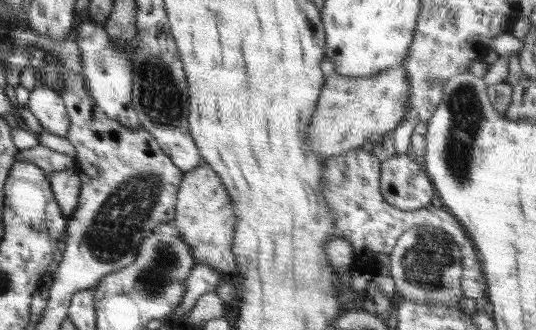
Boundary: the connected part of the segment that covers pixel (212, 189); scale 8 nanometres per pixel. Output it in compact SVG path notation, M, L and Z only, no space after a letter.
M209 163L195 167L193 171L184 172L175 202L175 229L179 239L191 249L195 264L205 263L226 277L237 269L237 259L231 249L233 232L235 232L235 213L233 203L225 191L221 179L211 169Z

